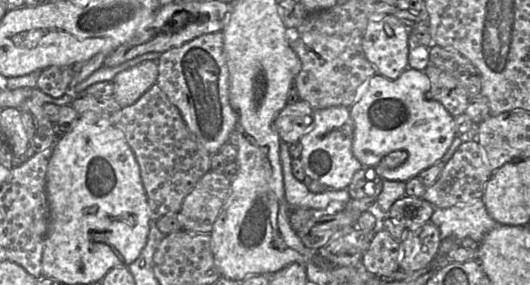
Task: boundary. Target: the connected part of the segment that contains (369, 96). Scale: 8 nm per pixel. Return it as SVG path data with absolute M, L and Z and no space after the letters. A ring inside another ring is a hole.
M410 67L395 80L378 73L369 79L349 108L354 124L352 153L364 167L375 168L376 173L383 179L406 182L442 159L457 136L456 125L454 117L447 109L439 101L429 98L429 90L430 82L426 74ZM401 150L407 152L402 164L392 169L382 165L383 159L390 153Z

